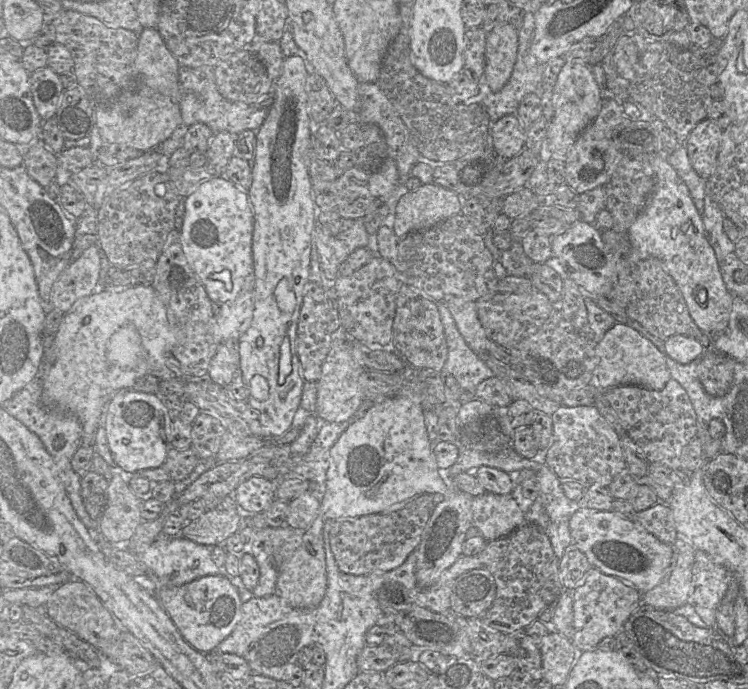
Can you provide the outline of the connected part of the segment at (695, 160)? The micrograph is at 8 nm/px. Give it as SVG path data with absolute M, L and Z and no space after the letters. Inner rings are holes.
M706 118L696 125L685 142L693 168L704 179L709 179L715 170L723 131Z

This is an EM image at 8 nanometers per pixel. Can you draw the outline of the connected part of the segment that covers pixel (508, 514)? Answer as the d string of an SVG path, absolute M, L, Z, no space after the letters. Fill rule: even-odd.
M484 493L471 498L472 525L487 541L504 537L525 523L516 495Z

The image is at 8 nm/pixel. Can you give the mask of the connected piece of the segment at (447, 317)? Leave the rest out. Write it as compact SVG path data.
M434 298L432 302L437 305L448 348L442 373L452 375L466 393L473 393L481 382L493 377L494 373L467 345L445 303Z

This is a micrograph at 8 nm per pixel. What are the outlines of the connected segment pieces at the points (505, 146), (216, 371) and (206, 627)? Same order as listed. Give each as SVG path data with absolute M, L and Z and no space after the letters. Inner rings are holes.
M506 115L491 123L491 137L496 153L505 159L525 149L526 129L517 115Z
M226 340L221 343L212 358L208 377L216 384L227 388L240 369L238 340Z
M222 574L203 576L181 587L156 587L152 594L186 642L203 654L216 651L218 645L232 633L241 617L243 602L238 589Z

